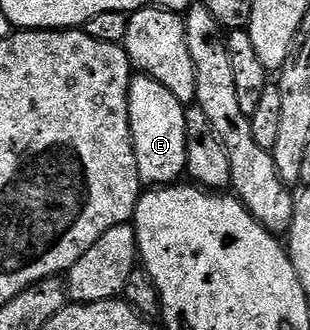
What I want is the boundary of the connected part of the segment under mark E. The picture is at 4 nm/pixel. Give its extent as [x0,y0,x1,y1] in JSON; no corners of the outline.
[128,74,186,186]

